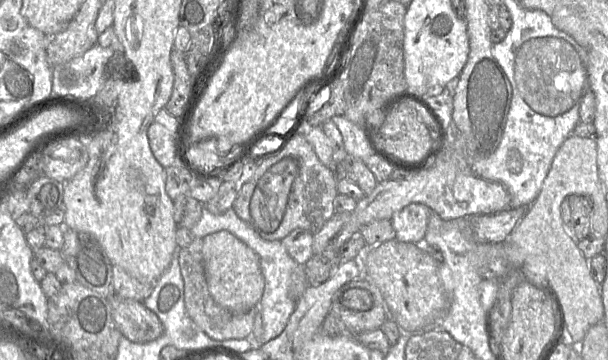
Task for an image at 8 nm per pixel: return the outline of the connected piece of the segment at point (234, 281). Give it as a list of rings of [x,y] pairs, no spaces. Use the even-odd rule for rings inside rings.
[[[227,230],[217,231],[203,239],[203,263],[209,292],[226,310],[242,314],[256,308],[264,291],[264,276],[258,255]]]

